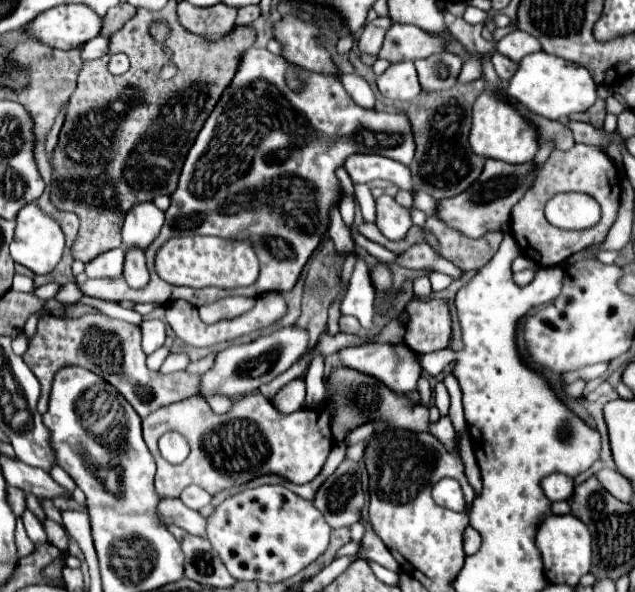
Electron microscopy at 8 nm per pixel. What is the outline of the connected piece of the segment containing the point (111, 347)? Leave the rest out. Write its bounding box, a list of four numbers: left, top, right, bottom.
[22,313,198,419]

